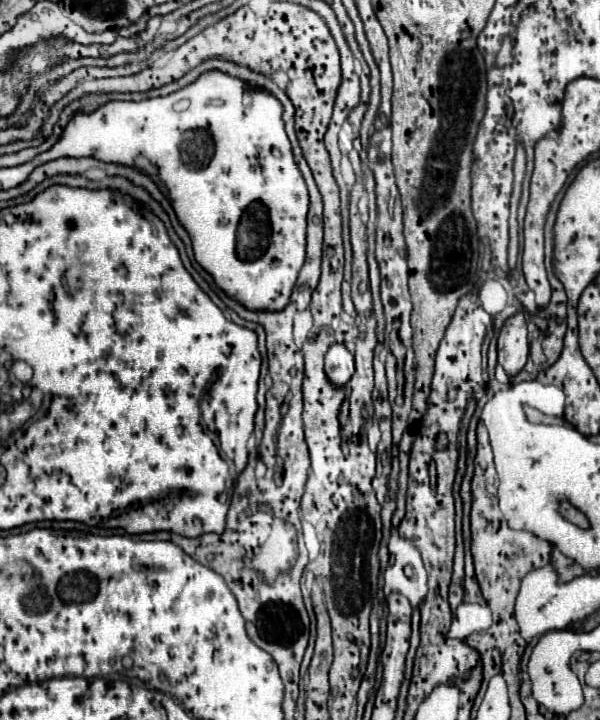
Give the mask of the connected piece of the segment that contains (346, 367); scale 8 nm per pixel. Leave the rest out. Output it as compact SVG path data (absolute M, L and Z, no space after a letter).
M340 343L332 345L326 353L326 377L332 381L332 385L340 387L346 385L354 373L354 355Z

